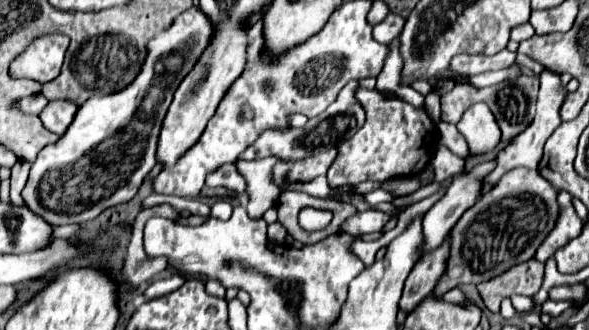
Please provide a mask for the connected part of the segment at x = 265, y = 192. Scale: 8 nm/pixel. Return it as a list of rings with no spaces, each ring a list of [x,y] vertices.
[[[269,156],[267,160],[237,160],[235,162],[237,170],[243,174],[243,178],[249,184],[247,212],[251,216],[263,216],[263,212],[277,202],[281,190],[273,190],[277,186],[271,180],[271,168],[275,168],[275,164],[279,162],[281,162],[279,156]]]

